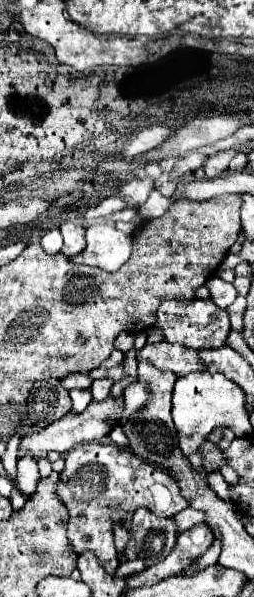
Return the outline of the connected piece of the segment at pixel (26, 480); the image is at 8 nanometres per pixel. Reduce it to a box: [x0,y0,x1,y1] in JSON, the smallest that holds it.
[17,456,39,492]

